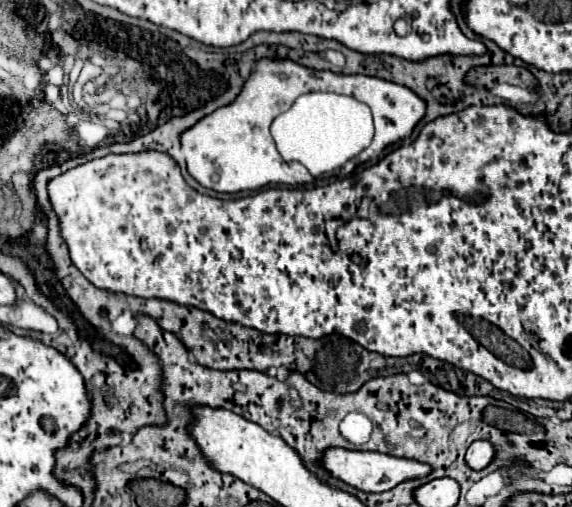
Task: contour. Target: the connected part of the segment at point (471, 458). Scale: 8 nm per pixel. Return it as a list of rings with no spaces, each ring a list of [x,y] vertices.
[[[477,440],[475,444],[471,444],[471,448],[467,450],[467,464],[473,470],[483,470],[491,464],[491,460],[495,458],[495,448],[491,442],[487,440]]]

